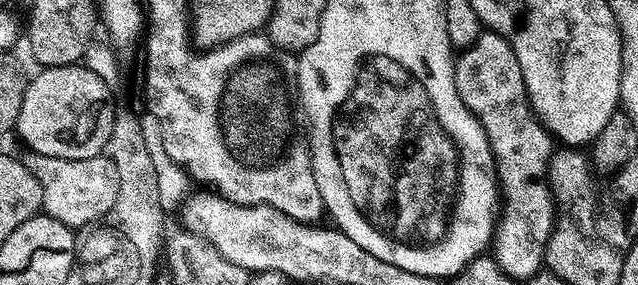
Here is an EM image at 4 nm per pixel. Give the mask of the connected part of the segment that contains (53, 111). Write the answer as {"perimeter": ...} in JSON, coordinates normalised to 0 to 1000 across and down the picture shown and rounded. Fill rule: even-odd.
{"perimeter":[[[132,225],[69,239],[63,253],[39,298],[27,470],[49,530],[72,551],[133,561],[158,544],[168,523],[185,389],[174,298]]]}

